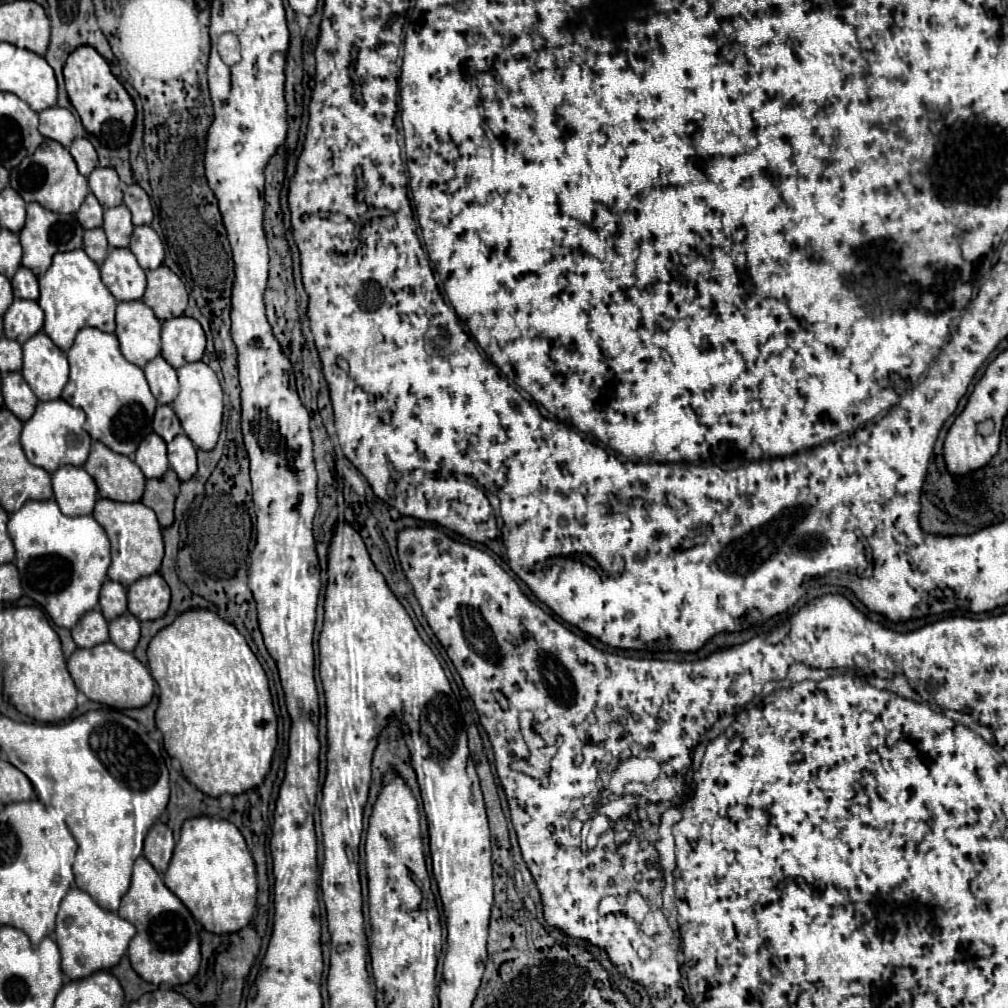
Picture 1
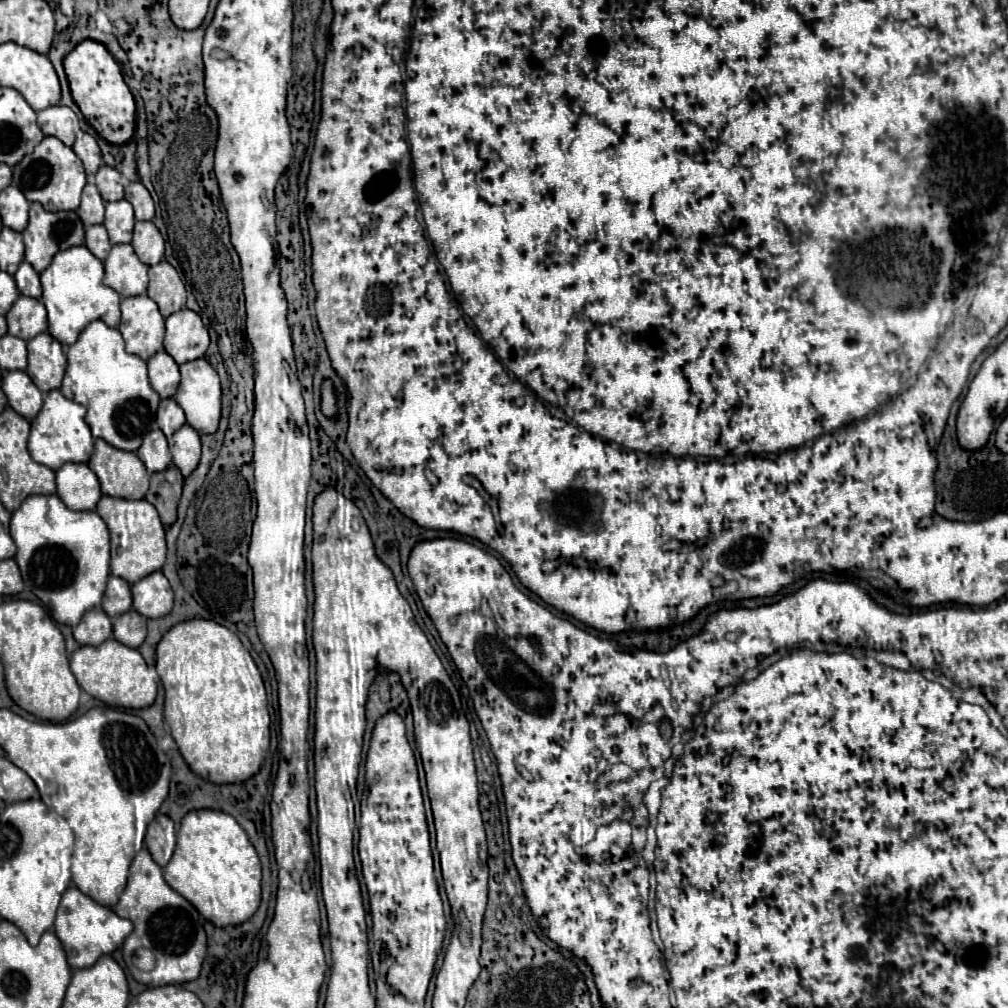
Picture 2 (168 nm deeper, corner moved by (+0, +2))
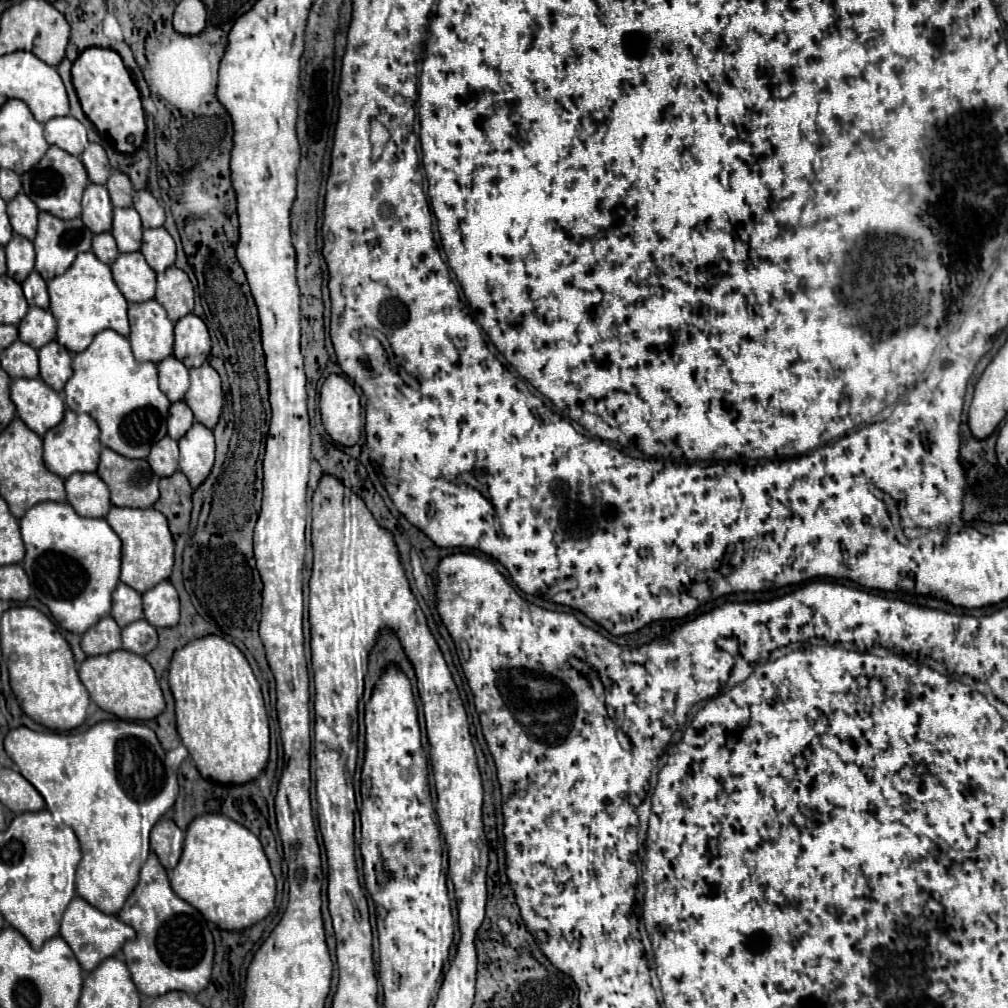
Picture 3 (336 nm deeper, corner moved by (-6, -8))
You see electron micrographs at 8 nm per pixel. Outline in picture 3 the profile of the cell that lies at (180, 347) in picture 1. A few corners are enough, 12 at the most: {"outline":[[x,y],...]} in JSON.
{"outline":[[183,316],[175,324],[175,356],[199,368],[211,352],[205,322]]}

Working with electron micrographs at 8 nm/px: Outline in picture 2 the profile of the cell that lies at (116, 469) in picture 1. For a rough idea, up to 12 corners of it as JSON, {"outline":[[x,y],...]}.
{"outline":[[101,438],[87,466],[101,492],[141,500],[149,472],[135,452]]}

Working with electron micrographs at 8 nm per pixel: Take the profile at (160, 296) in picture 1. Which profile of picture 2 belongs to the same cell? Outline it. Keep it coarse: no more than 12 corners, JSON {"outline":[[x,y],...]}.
{"outline":[[169,262],[149,268],[147,296],[163,318],[185,306],[187,294]]}

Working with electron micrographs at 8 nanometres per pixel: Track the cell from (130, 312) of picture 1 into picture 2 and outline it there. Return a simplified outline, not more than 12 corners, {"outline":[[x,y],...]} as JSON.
{"outline":[[147,294],[123,298],[119,332],[147,360],[165,320]]}

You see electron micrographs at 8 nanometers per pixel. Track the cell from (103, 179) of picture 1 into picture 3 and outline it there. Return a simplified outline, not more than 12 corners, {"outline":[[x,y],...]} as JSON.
{"outline":[[113,172],[107,190],[115,208],[131,206],[133,186],[127,174]]}

